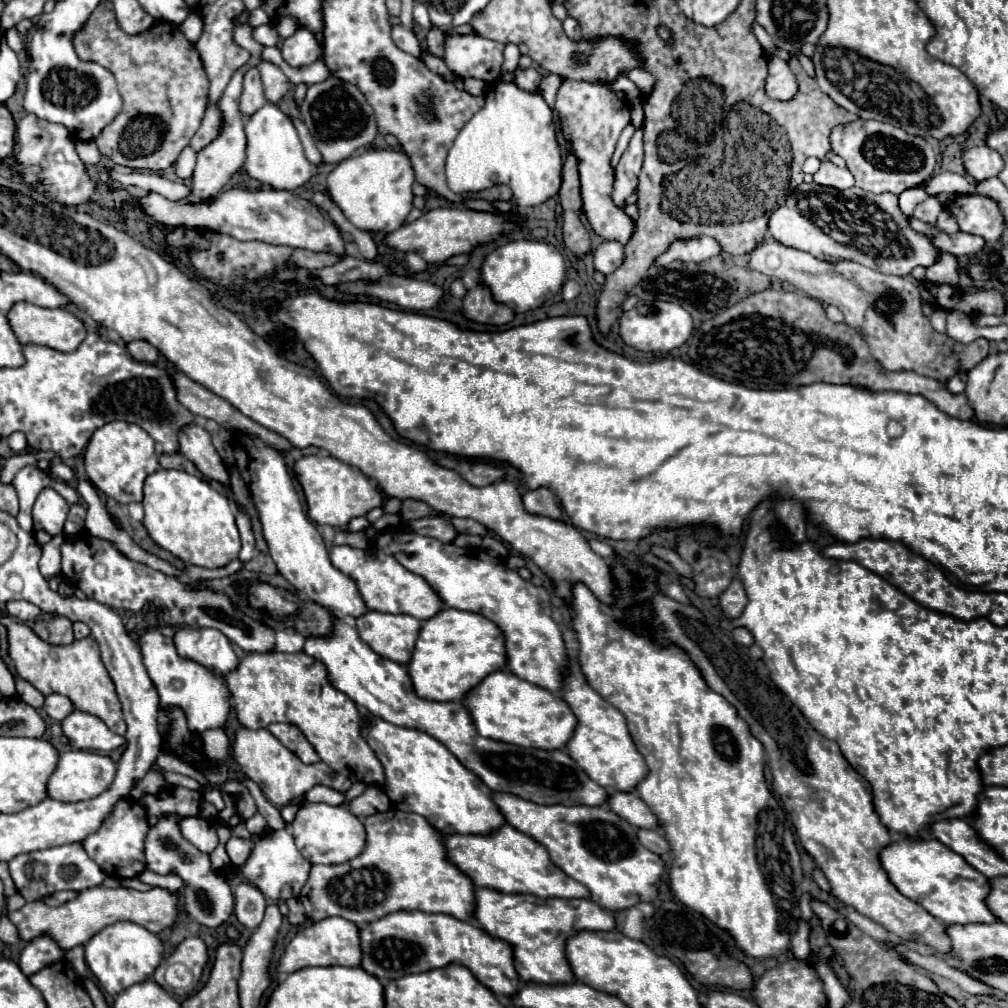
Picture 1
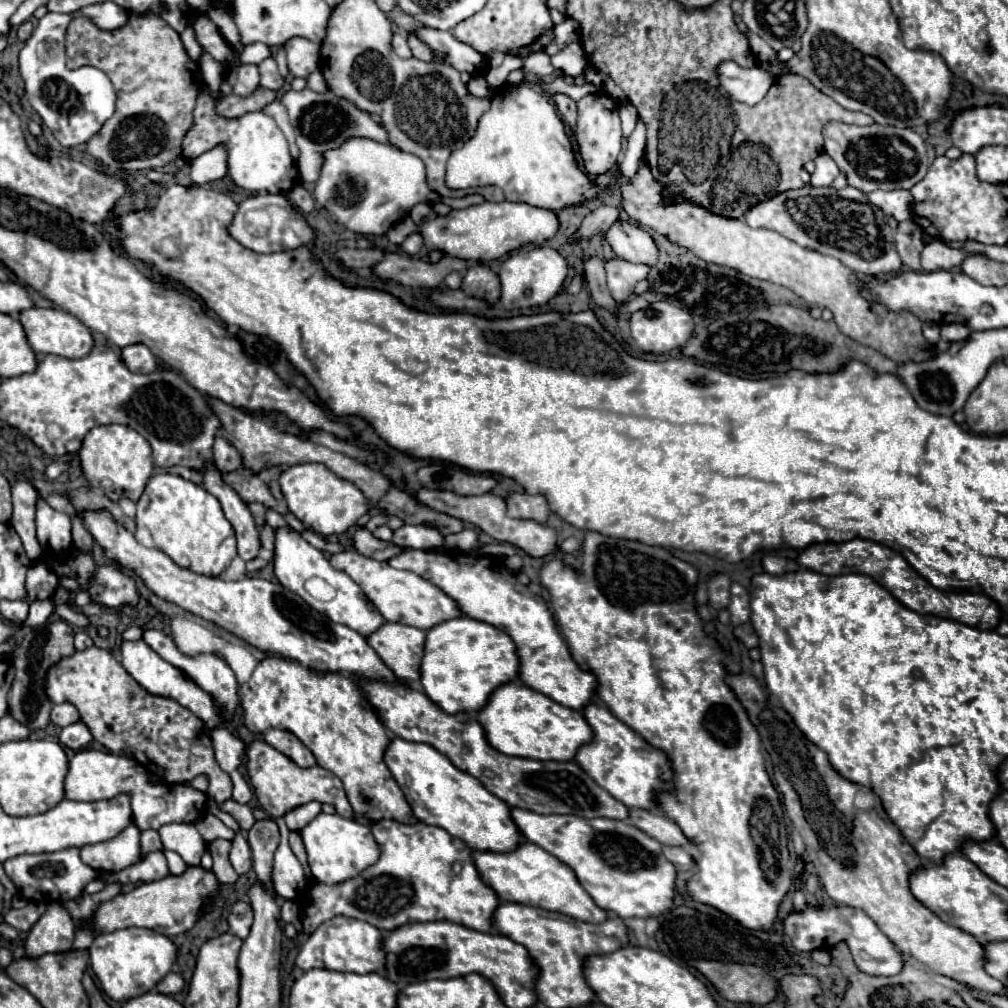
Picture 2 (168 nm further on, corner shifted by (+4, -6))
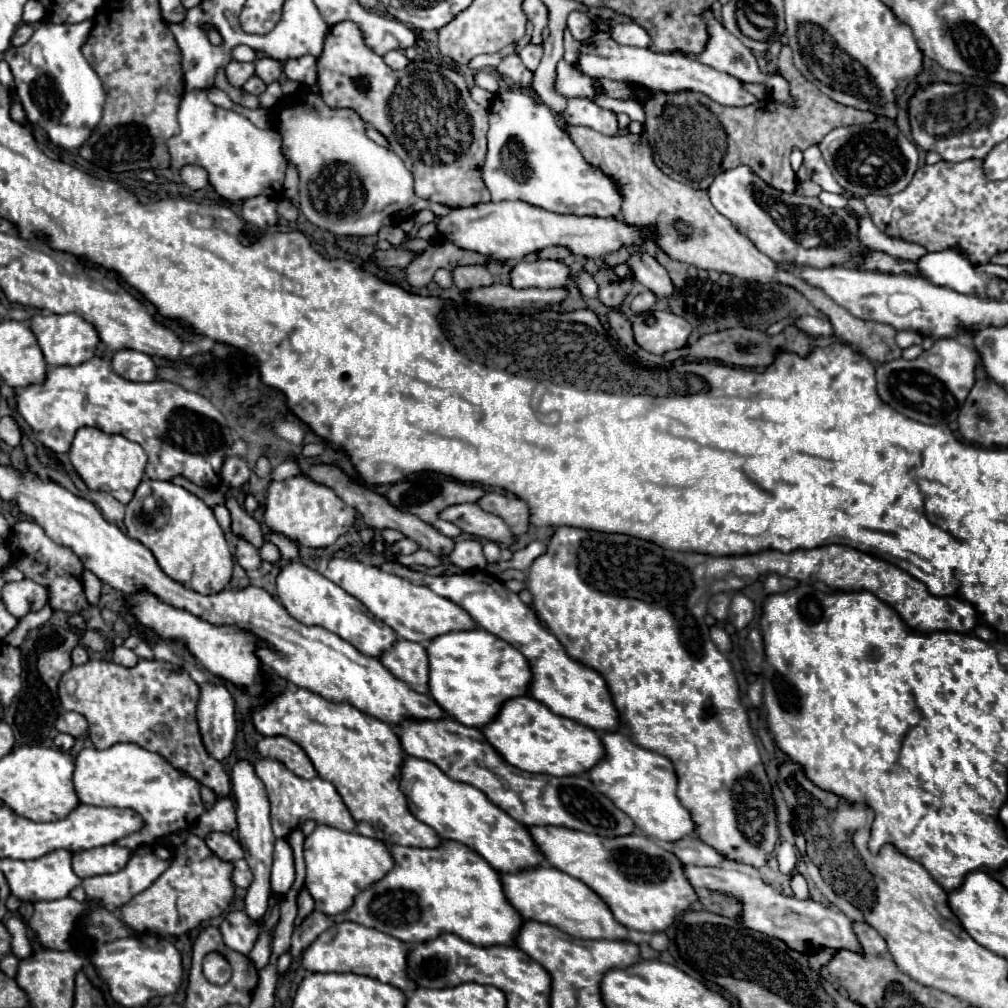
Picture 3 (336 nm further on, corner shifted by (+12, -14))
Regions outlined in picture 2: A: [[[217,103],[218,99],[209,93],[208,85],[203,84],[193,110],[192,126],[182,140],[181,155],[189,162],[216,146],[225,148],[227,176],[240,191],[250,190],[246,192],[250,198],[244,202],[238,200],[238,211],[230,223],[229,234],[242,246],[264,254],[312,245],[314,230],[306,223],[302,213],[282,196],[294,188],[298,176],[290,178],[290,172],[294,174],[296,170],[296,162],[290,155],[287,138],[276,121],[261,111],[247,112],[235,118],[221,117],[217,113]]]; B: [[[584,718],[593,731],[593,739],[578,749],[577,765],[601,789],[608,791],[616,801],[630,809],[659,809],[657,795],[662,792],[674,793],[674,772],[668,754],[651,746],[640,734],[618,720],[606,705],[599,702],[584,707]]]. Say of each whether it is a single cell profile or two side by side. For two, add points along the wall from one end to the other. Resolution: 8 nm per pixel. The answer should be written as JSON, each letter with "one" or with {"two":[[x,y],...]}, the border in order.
{"A":{"two":[[248,194],[255,192],[281,194]]},"B":"one"}

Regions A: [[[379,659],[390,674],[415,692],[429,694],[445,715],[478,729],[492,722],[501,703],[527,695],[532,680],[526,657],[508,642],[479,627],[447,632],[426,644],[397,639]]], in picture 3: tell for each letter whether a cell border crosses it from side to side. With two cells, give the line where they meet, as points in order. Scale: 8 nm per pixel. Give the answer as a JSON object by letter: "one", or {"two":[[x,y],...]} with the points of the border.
{"A":{"two":[[425,644],[428,660],[428,693]]}}

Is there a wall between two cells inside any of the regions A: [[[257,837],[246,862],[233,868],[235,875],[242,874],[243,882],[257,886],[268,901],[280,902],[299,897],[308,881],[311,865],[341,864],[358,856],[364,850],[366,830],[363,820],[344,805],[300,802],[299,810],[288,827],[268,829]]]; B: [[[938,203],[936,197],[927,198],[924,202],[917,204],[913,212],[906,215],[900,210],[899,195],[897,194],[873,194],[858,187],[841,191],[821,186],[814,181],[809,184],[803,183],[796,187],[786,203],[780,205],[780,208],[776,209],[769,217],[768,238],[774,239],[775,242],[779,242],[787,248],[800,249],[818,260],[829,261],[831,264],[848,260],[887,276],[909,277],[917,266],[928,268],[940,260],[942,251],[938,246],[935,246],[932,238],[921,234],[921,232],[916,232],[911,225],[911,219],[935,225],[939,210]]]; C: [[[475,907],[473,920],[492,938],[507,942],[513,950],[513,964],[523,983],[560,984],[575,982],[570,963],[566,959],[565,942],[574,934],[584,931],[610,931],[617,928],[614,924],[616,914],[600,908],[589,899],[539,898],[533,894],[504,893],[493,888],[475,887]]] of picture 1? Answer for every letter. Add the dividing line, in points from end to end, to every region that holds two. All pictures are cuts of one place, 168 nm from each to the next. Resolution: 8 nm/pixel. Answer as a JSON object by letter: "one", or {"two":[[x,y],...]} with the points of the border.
{"A":{"two":[[288,827],[295,847],[311,864]]},"B":"one","C":"one"}

